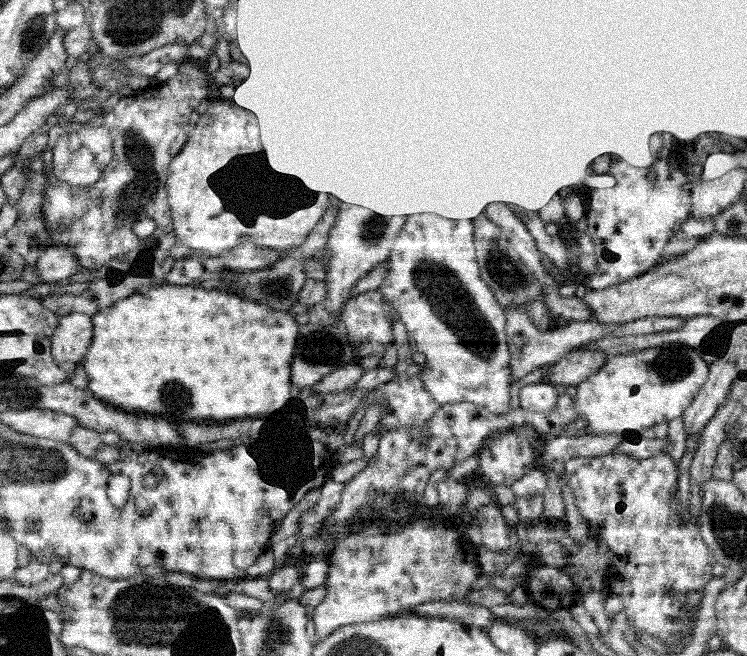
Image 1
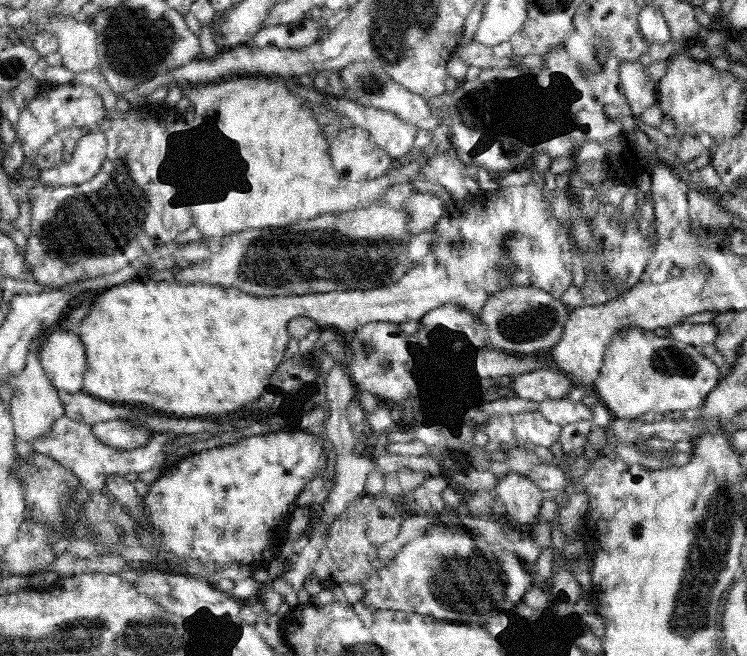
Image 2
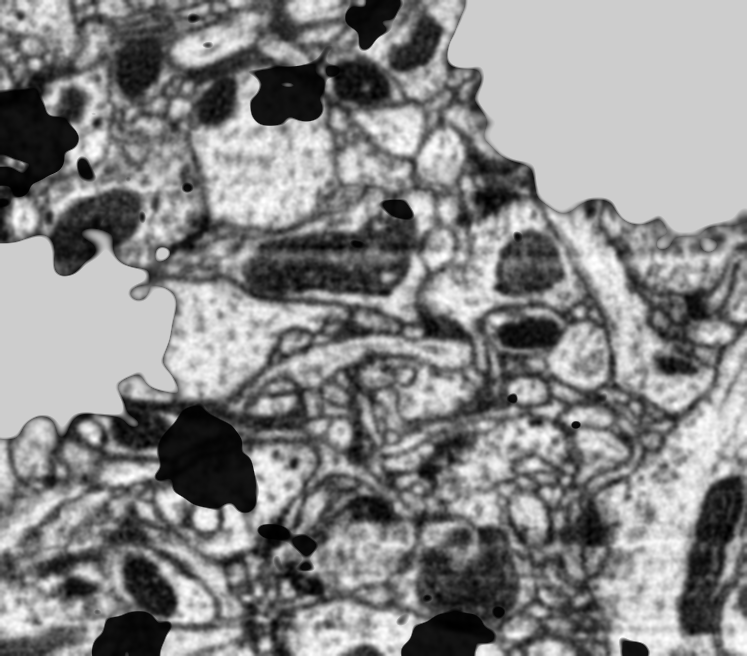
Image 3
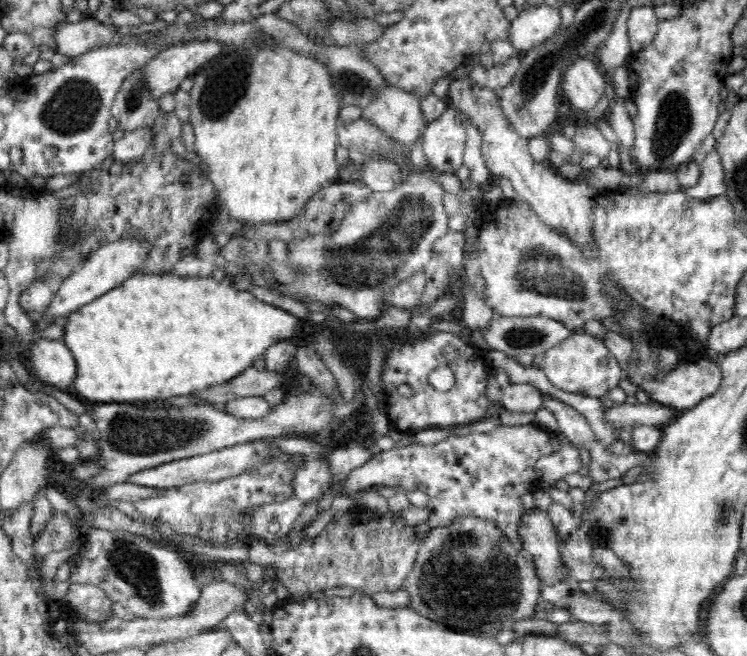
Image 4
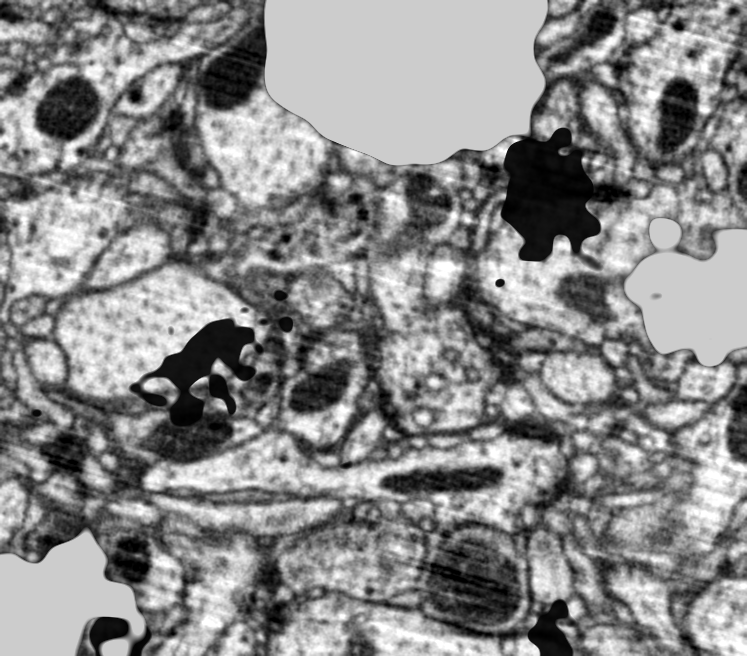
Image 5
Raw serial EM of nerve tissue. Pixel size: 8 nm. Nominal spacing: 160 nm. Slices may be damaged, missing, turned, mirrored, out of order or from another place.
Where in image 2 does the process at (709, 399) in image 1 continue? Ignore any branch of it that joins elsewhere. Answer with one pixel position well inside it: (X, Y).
(734, 327)

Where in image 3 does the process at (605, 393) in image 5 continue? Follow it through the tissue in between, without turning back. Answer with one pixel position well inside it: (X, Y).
(582, 357)

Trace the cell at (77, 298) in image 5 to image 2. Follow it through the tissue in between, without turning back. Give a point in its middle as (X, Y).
(202, 350)

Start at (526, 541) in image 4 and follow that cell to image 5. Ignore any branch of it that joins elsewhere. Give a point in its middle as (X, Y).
(551, 578)

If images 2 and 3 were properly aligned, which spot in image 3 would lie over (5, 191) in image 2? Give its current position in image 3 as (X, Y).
(5, 191)

